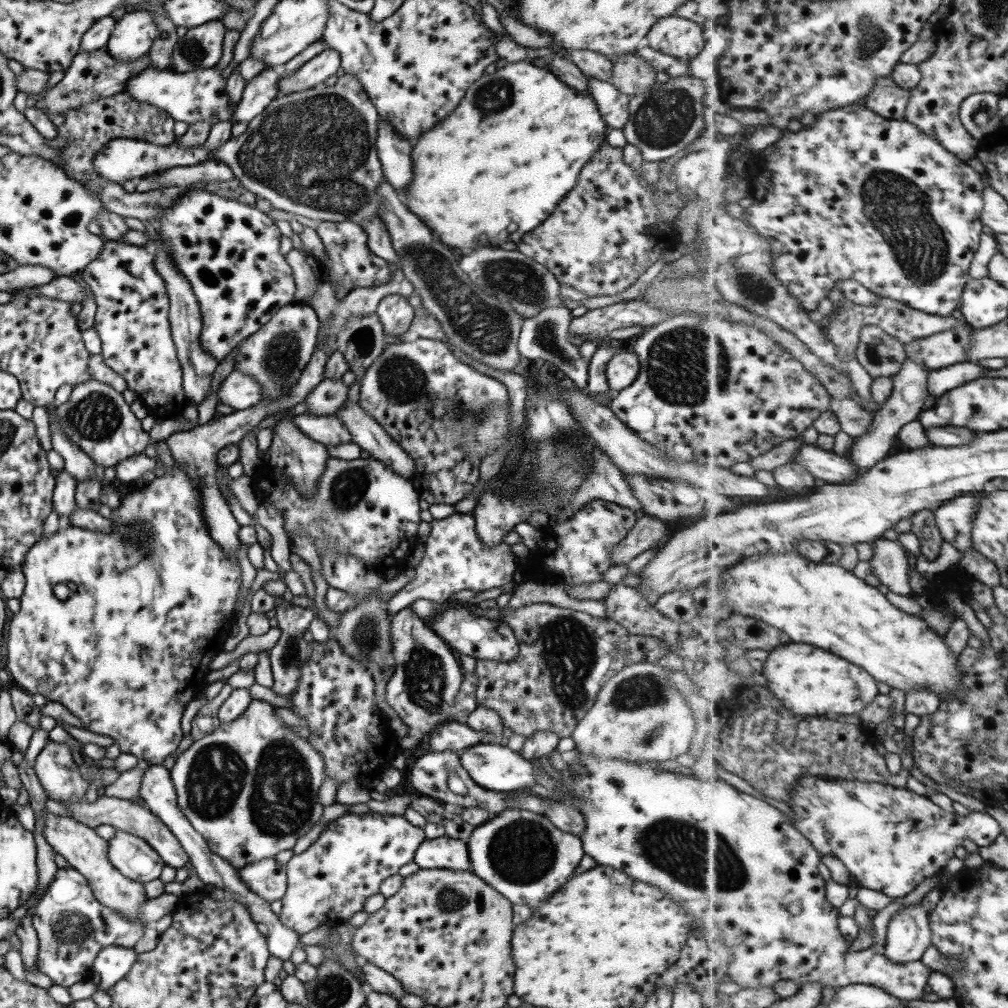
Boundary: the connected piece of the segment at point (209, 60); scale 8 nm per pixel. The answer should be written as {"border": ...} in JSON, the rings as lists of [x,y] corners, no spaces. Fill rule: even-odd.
{"border":[[[210,21],[179,38],[171,62],[175,73],[212,68],[224,56],[224,36],[227,29],[221,21]]]}

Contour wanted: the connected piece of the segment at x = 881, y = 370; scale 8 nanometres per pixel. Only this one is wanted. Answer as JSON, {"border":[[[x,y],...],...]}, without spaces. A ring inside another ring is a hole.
{"border":[[[870,325],[862,331],[858,360],[867,366],[873,377],[897,375],[906,364],[907,354],[906,345],[881,326]]]}

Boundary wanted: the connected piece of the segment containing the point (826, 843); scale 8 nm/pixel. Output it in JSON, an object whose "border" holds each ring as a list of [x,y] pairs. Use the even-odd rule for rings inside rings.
{"border":[[[812,774],[805,775],[803,782],[796,789],[796,792],[791,792],[790,798],[793,800],[793,811],[795,812],[795,824],[796,826],[819,848],[822,854],[833,854],[842,860],[847,868],[850,870],[852,875],[856,875],[864,886],[884,892],[888,896],[894,898],[905,897],[914,892],[926,878],[932,878],[936,875],[942,875],[946,871],[948,862],[956,856],[956,850],[958,846],[962,846],[968,838],[977,844],[978,847],[987,847],[995,844],[1000,834],[1003,833],[1003,827],[1001,822],[990,812],[973,812],[968,816],[958,814],[956,811],[948,812],[945,808],[942,808],[936,801],[932,800],[931,797],[922,796],[908,787],[896,787],[895,785],[889,785],[888,783],[871,783],[868,781],[861,780],[850,780],[850,779],[838,779],[829,778],[825,776],[816,776]]]}

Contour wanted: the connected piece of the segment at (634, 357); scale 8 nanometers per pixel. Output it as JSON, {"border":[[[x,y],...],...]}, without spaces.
{"border":[[[627,346],[612,355],[606,363],[606,376],[612,393],[628,388],[639,375],[641,369],[638,355]]]}

